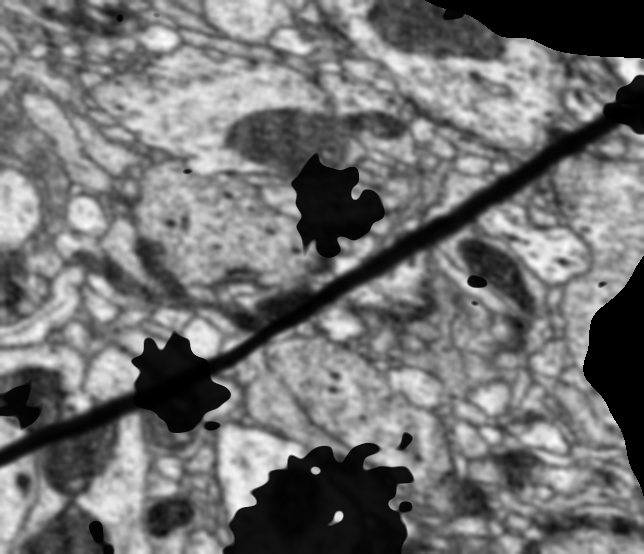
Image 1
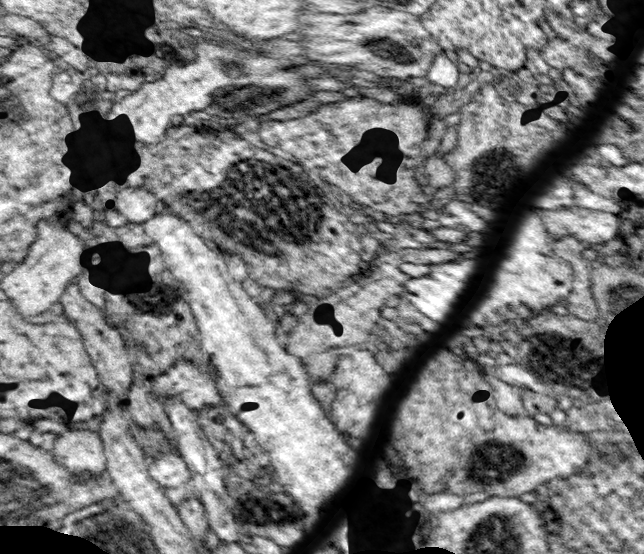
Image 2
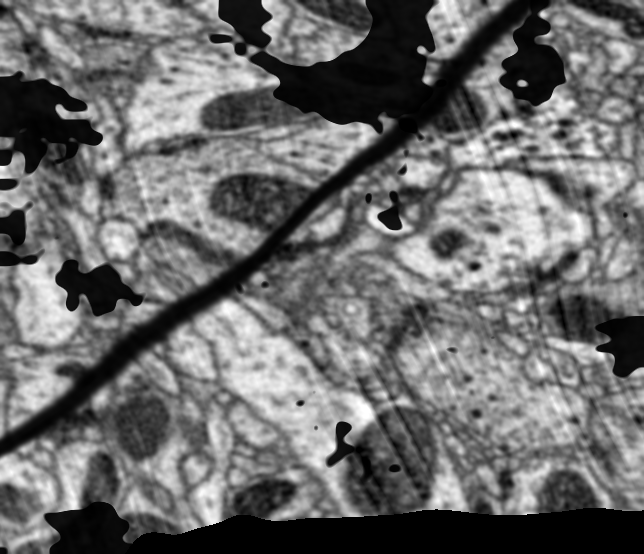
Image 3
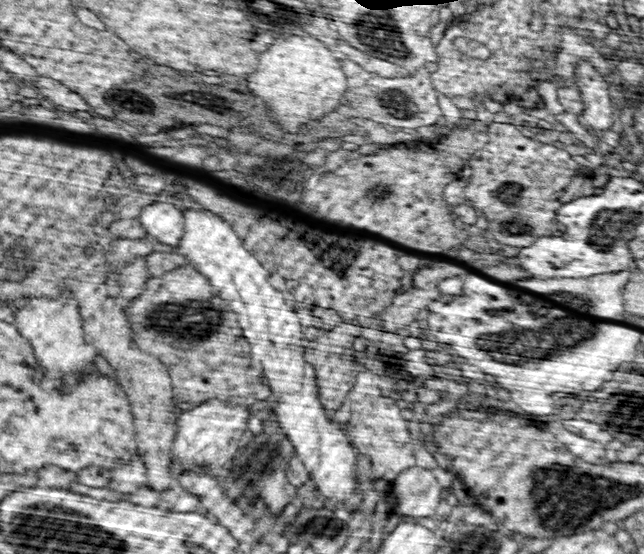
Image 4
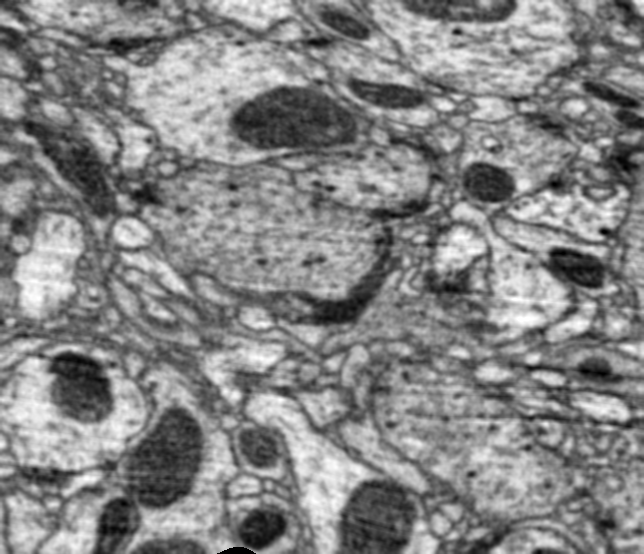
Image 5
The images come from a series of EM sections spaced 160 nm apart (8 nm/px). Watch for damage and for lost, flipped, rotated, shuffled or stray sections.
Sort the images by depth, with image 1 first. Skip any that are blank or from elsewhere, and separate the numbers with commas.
1, 5, 3, 2, 4

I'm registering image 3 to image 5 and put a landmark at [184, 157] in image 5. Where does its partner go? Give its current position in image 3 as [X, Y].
[164, 138]

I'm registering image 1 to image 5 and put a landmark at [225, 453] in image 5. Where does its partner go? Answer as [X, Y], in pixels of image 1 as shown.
[142, 428]

